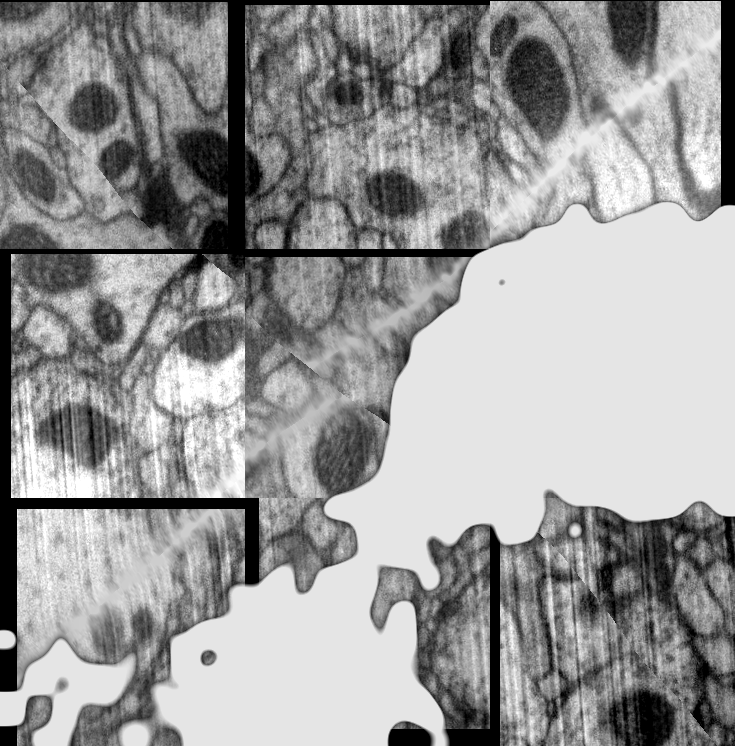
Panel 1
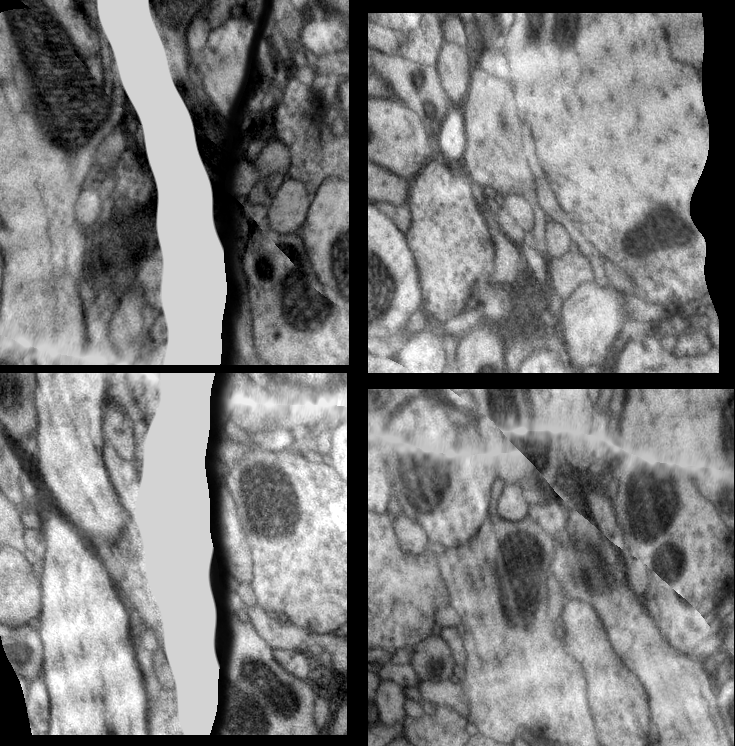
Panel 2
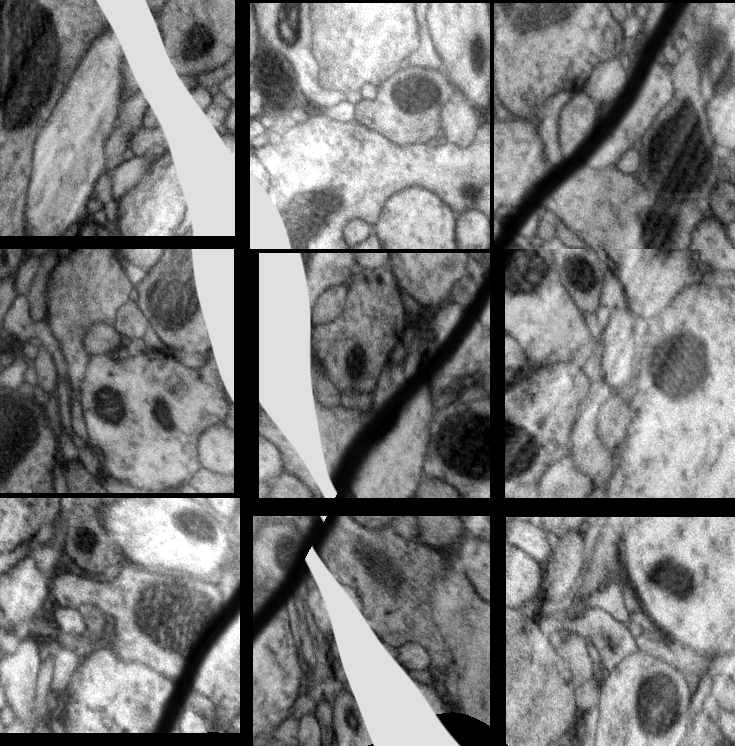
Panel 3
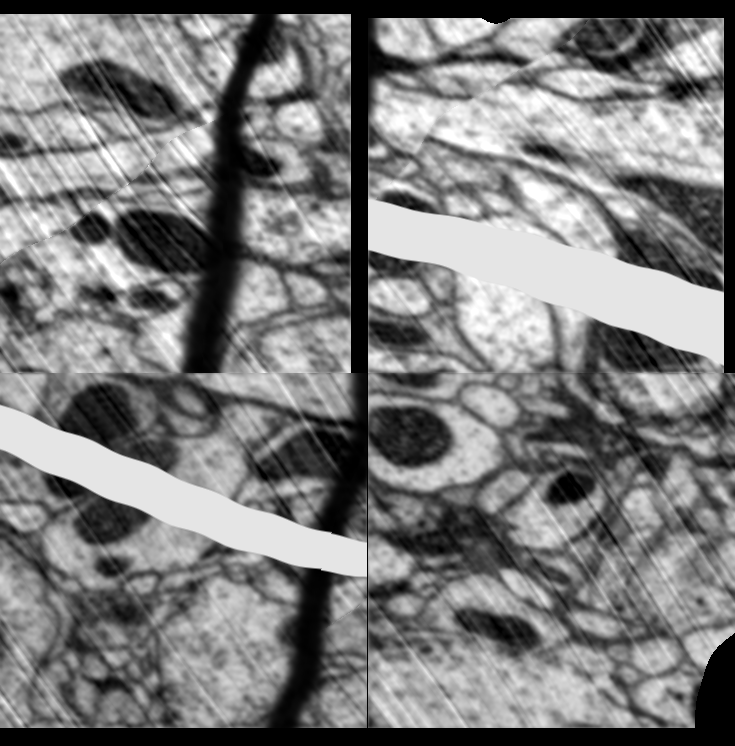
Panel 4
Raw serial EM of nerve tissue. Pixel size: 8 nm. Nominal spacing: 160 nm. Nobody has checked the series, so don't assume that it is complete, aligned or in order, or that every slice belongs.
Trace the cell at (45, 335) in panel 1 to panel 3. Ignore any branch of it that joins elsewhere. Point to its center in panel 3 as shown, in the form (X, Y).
(720, 249)

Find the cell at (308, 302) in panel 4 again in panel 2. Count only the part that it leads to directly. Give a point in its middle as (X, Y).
(573, 268)

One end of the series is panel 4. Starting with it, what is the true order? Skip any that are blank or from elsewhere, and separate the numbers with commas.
4, 2, 1, 3

